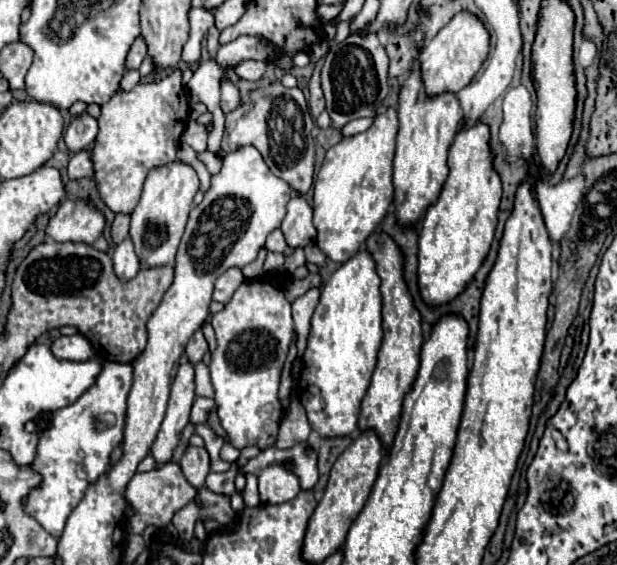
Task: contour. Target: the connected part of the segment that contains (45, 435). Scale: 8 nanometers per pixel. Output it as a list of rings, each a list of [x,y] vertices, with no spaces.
[[[105,362],[97,382],[73,404],[57,410],[51,426],[41,432],[33,470],[43,476],[43,484],[27,496],[27,514],[31,514],[55,538],[61,536],[65,520],[79,504],[89,484],[109,470],[109,454],[123,440],[125,398],[133,384],[133,366],[123,362]]]

